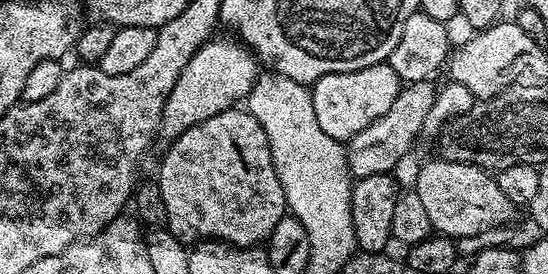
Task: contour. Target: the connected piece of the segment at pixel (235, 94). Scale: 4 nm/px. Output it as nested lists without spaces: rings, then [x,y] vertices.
[[[213,38],[200,47],[198,53],[190,57],[186,69],[182,69],[162,108],[164,127],[169,131],[169,136],[175,137],[186,128],[206,121],[206,117],[214,117],[218,113],[235,108],[239,99],[241,102],[251,95],[252,88],[258,82],[257,56],[247,46],[241,45],[235,38],[232,39]]]

